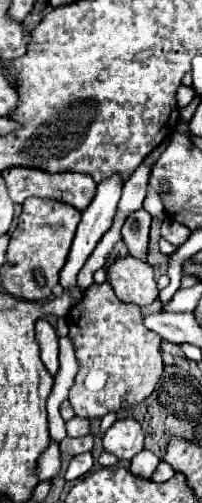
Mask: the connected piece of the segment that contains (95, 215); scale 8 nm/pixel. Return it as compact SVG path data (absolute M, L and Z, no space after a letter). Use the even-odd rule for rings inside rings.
M111 177L109 181L101 181L101 185L97 185L97 195L91 201L89 209L81 213L81 223L77 227L69 257L59 273L59 283L63 289L75 287L79 269L85 265L89 253L93 253L95 245L109 229L117 209L117 201L121 197L121 189L123 185L117 181L117 177Z

